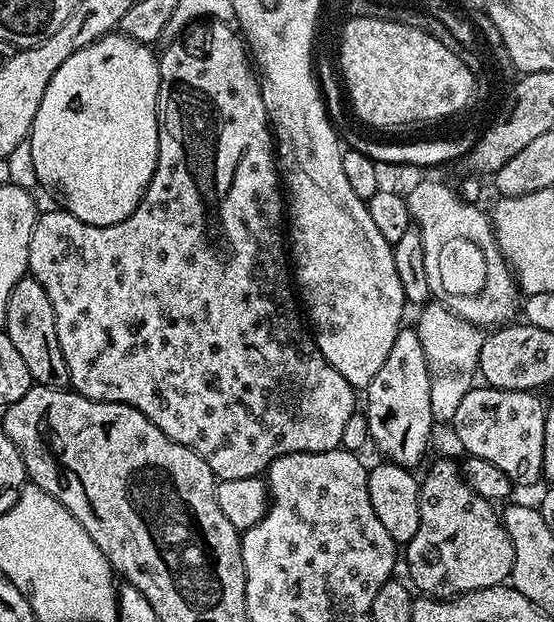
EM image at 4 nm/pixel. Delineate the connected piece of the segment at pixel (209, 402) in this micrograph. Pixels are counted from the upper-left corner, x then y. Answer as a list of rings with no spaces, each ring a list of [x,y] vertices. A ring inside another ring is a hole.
[[[194,21],[178,37],[168,40],[167,50],[158,54],[159,154],[153,179],[133,215],[112,225],[87,225],[66,209],[54,207],[48,213],[47,210],[40,212],[33,227],[33,239],[29,239],[29,273],[45,287],[45,295],[49,295],[57,319],[57,343],[61,343],[61,355],[65,355],[69,367],[70,388],[90,401],[112,401],[141,411],[141,415],[165,431],[169,439],[201,455],[219,481],[266,474],[277,458],[290,453],[340,448],[355,413],[357,396],[355,386],[321,355],[312,330],[305,324],[289,272],[289,253],[285,248],[285,193],[281,188],[277,149],[273,144],[271,122],[267,120],[261,81],[242,36],[231,28],[225,21]]]

